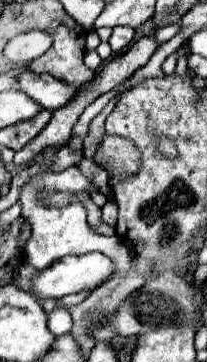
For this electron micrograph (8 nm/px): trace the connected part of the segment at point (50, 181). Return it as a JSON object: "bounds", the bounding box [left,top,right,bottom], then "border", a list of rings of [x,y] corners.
{"bounds":[19,166,133,274],"border":[[[71,166],[63,172],[45,172],[35,176],[29,184],[25,184],[21,188],[21,196],[19,202],[23,206],[23,216],[29,216],[29,224],[33,228],[31,238],[25,244],[25,262],[29,262],[33,268],[41,270],[41,268],[49,268],[49,264],[57,262],[63,256],[81,256],[81,254],[89,254],[89,252],[101,252],[107,258],[111,258],[115,274],[125,274],[131,268],[133,256],[129,252],[129,248],[119,240],[119,236],[99,236],[93,234],[87,226],[87,208],[77,200],[71,202],[63,208],[55,208],[55,206],[45,206],[41,202],[41,196],[49,194],[49,192],[67,192],[67,194],[81,194],[81,192],[89,192],[93,194],[97,188],[93,186],[93,182],[77,168]]]}

